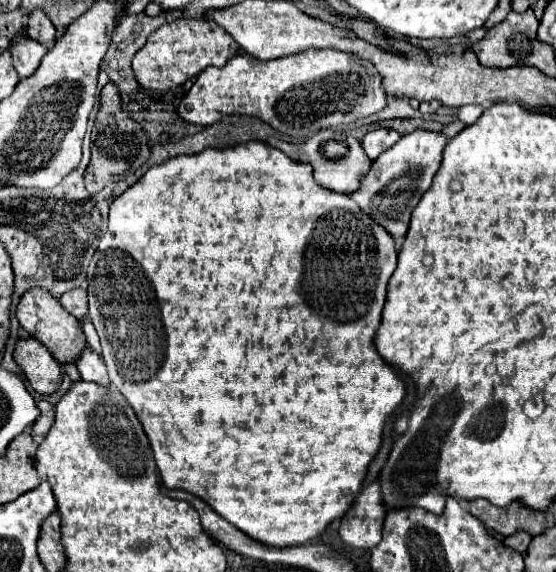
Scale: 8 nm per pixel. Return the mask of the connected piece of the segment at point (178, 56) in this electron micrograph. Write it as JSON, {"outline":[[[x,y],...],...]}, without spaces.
{"outline":[[[177,19],[157,29],[145,47],[133,57],[133,71],[139,85],[147,91],[167,91],[183,85],[187,79],[199,75],[205,67],[223,67],[239,53],[235,39],[209,19]]]}

